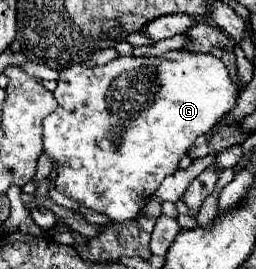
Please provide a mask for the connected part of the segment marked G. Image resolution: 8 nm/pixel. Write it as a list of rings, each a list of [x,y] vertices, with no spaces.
[[[176,50],[176,52],[164,52],[158,56],[118,56],[116,60],[104,64],[104,66],[70,66],[66,70],[60,72],[58,76],[58,86],[54,90],[54,98],[58,102],[58,108],[44,118],[44,152],[48,154],[48,158],[52,160],[52,166],[58,172],[58,178],[54,182],[56,190],[66,194],[70,200],[78,202],[84,208],[90,208],[94,212],[100,212],[104,216],[108,216],[114,222],[128,222],[128,220],[136,220],[140,210],[146,204],[146,198],[150,198],[156,188],[162,184],[162,180],[170,174],[174,174],[178,170],[180,158],[188,154],[188,150],[192,148],[192,144],[196,142],[198,136],[208,134],[224,114],[228,114],[230,110],[236,108],[240,90],[236,86],[236,82],[232,80],[228,68],[224,66],[224,62],[212,54],[202,54],[202,52],[190,52],[190,50]]]

